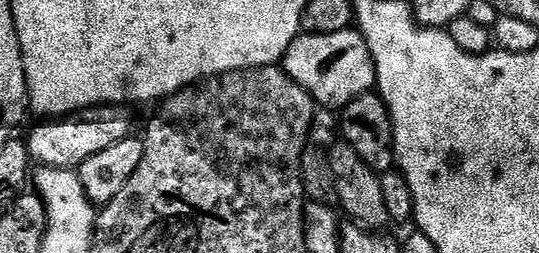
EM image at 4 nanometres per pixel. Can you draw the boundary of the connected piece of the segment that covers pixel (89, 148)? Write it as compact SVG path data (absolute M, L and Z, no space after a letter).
M126 104L90 106L86 110L77 110L74 114L43 121L43 126L36 127L28 137L31 159L38 166L74 170L81 162L88 160L88 156L96 156L96 152L104 152L104 148L135 133L130 110L131 107Z

